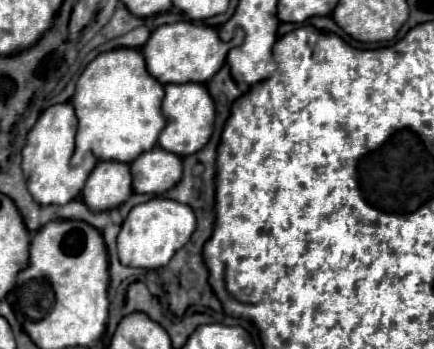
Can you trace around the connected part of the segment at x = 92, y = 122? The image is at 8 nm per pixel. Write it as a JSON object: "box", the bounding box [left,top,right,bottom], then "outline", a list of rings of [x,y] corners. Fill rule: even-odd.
{"box":[71,47,165,163],"outline":[[[119,47],[107,53],[99,53],[77,79],[71,105],[79,119],[77,149],[91,151],[97,159],[111,159],[131,163],[143,151],[157,145],[157,137],[165,127],[161,113],[163,85],[149,75],[145,59],[139,49]]]}

